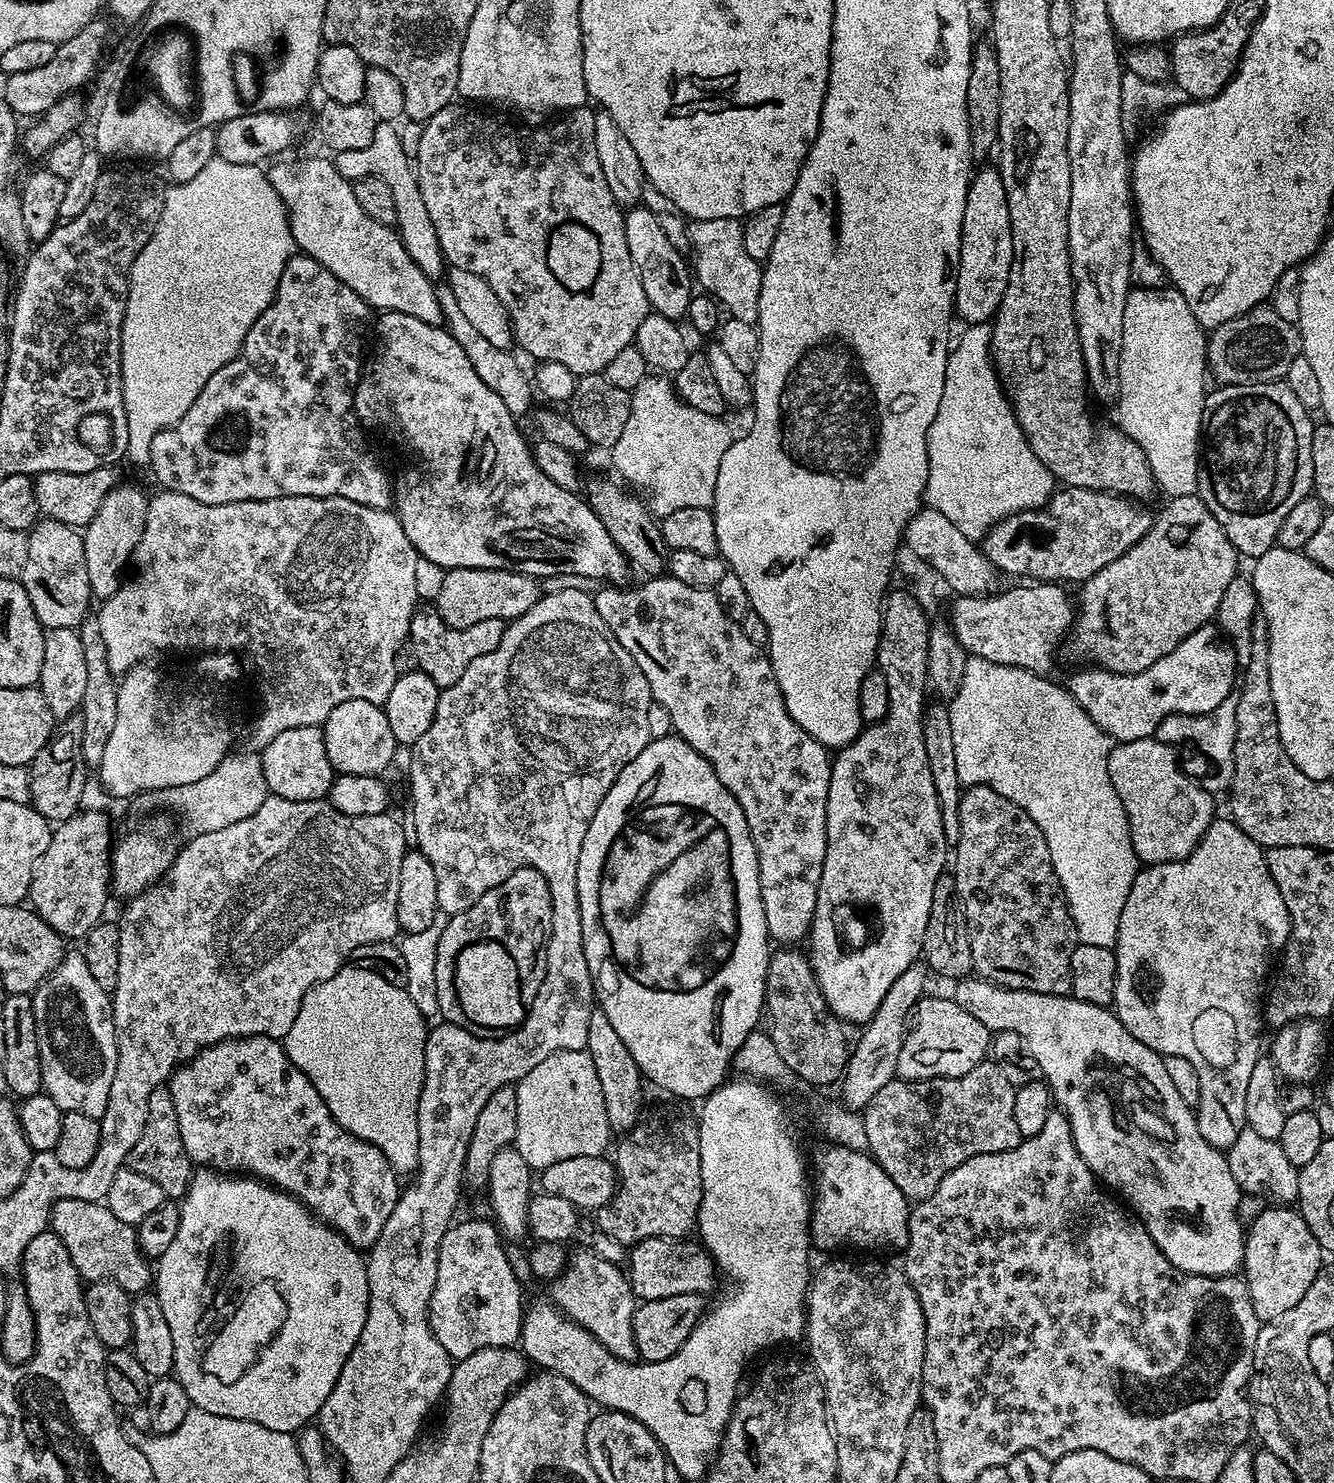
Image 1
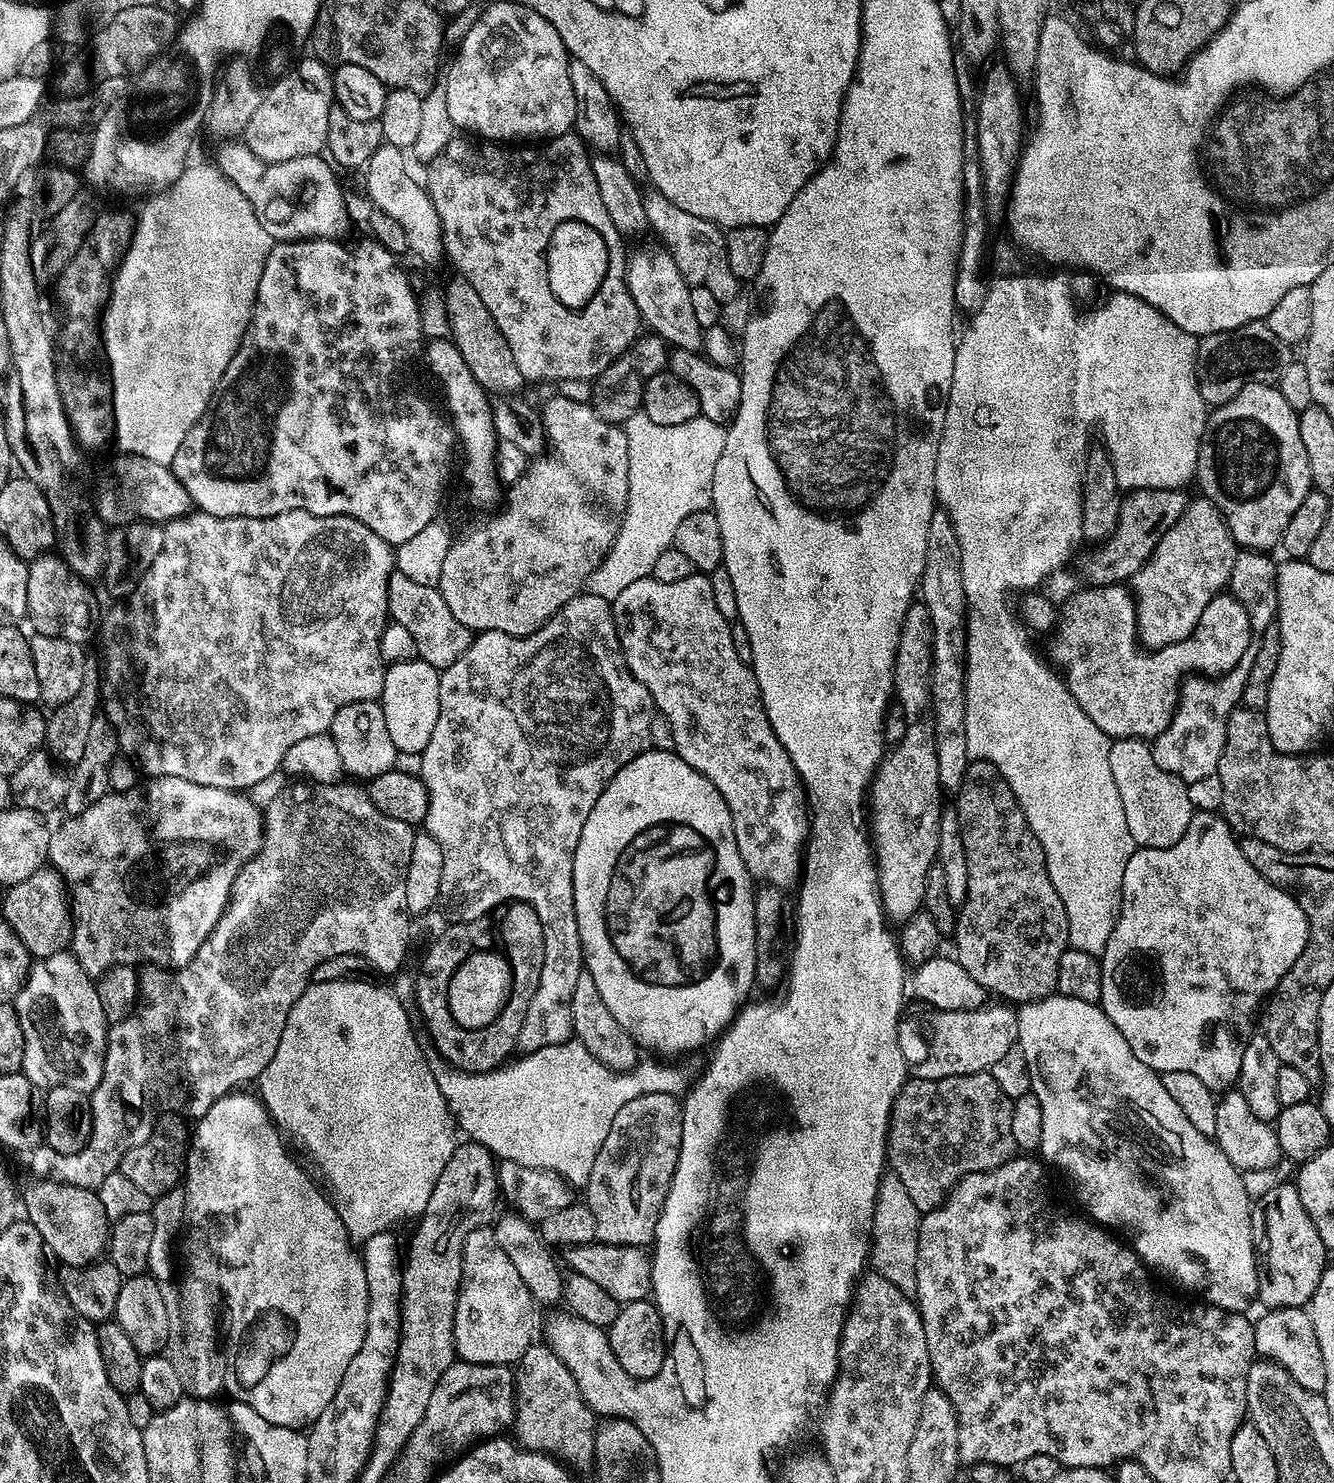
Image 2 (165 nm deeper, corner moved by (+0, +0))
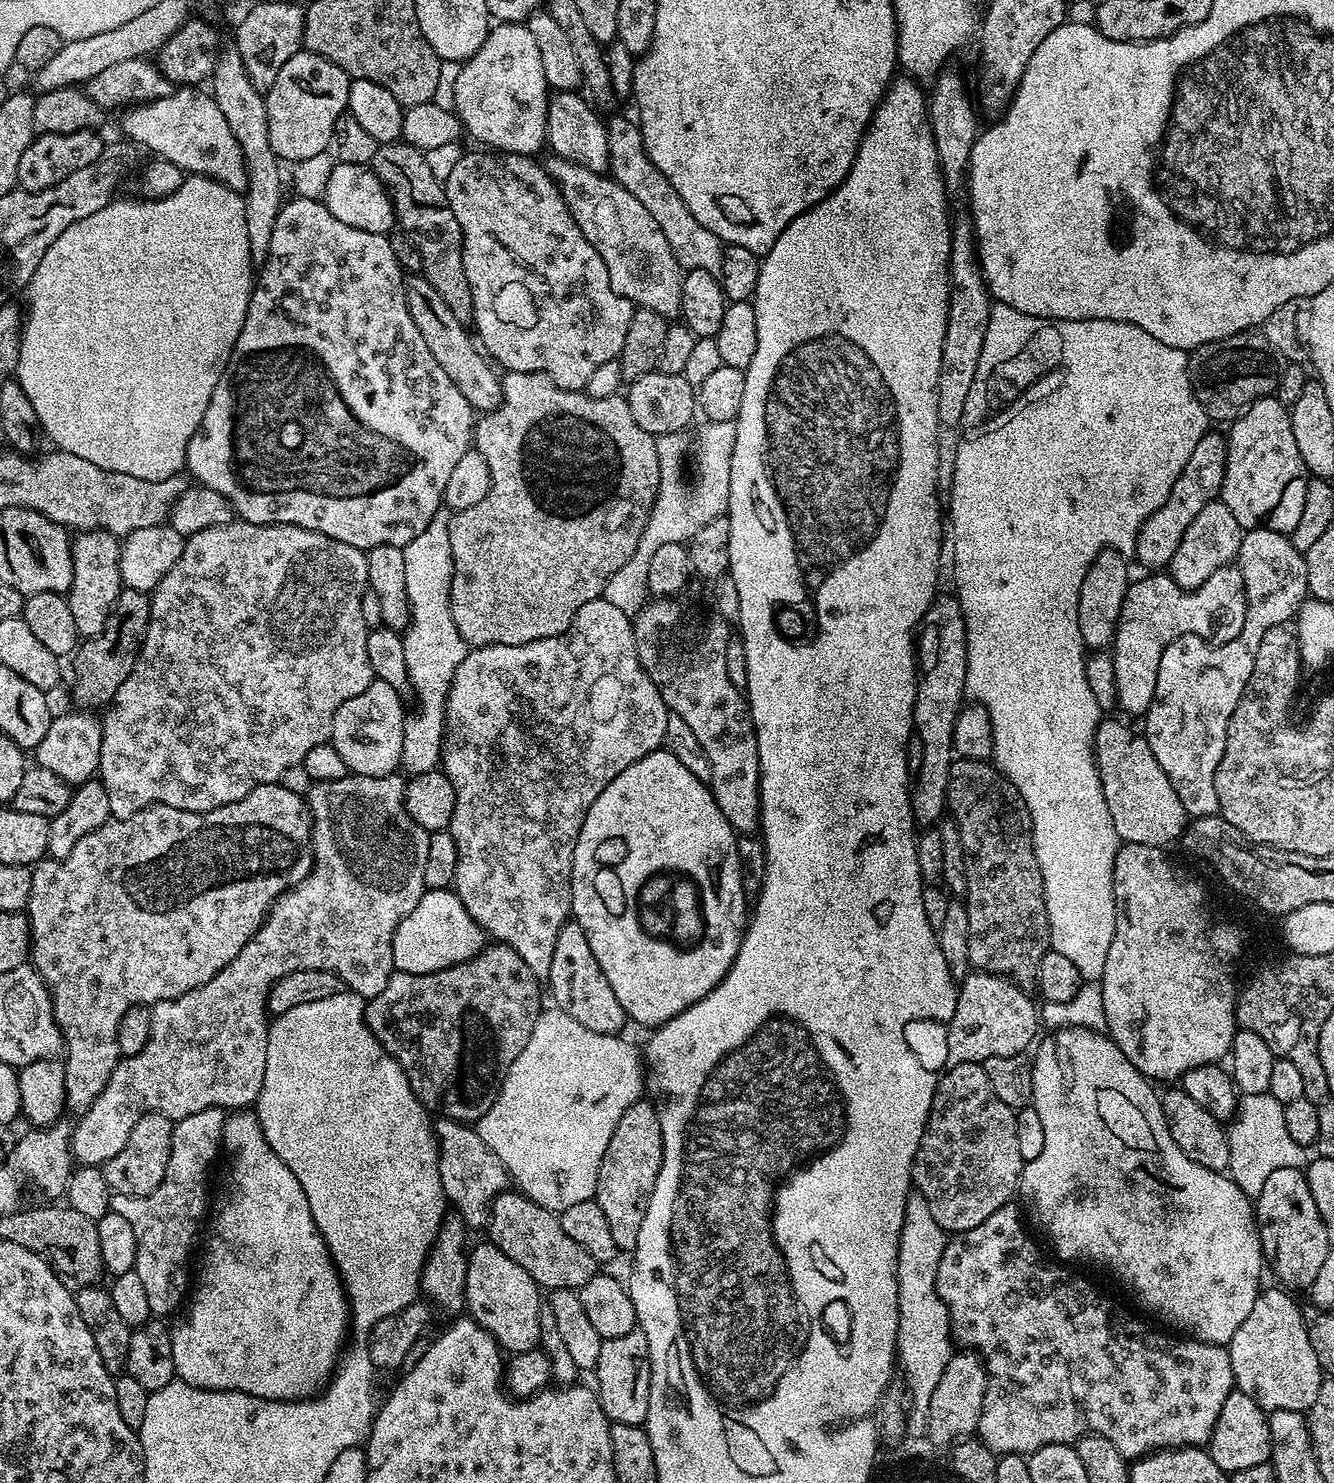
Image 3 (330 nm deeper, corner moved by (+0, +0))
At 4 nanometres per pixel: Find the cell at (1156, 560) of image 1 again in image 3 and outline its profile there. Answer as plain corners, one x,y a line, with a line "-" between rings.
1219,498
1210,501
1195,516
1194,522
1190,522
1186,534
1182,534
1178,550
1174,550
1174,558
1170,565
1173,582
1186,589
1202,586
1206,578
1214,574
1214,570
1224,568
1239,557
1245,531
1242,526
1238,526
1238,518
1230,514
1230,506
1226,506

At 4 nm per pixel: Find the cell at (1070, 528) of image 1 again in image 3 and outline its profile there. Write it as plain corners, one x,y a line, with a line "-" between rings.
1215,430
1205,432
1203,438
1194,446
1194,454
1190,454
1190,462
1186,462
1186,470
1178,474
1178,482
1174,482
1174,490
1170,490
1170,498
1140,527
1138,542
1134,553
1135,559
1140,559
1148,570
1164,570
1171,565
1174,550
1182,542
1182,534
1195,516
1204,509
1208,503
1219,497
1222,482
1226,474
1227,439
1220,436

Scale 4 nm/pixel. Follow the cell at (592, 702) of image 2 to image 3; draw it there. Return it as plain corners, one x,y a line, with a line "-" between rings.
602,598
586,602
586,606
582,606
578,614
574,614
574,622
570,622
568,629
557,636
518,646
482,644
473,647
466,654
466,658
462,658
454,674
444,715
442,753
442,771
454,786
454,812
450,825
454,846
458,846
458,870
454,891
462,906
466,906
470,918
474,918
474,922
478,922
478,926
484,929
493,941
511,946
541,982
547,981
550,974
550,961
554,959
558,930
562,930
562,926
569,923
572,916
572,863
582,822
594,798
598,798
598,794
602,794
602,790
606,790
606,786
610,786
610,782
614,782
614,778
618,778
618,774
622,774
626,766
634,766
634,762
646,758
646,754
657,751
663,745
668,713
662,694
640,664
632,620
622,614
622,610
610,606
610,602

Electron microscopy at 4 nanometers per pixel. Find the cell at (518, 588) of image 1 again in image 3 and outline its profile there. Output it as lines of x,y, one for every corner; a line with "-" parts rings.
505,371
500,380
500,404
493,412
485,412
474,424
474,448
480,452
489,467
492,484
489,493
469,509
457,511
449,519
450,550
452,551
452,617
458,634
470,646
482,644
505,644
518,646
542,638
562,634
574,622
574,614
586,602
603,597
604,587
617,570
622,570
626,562
638,550
638,542
648,525
648,515
656,501
660,489
660,467
656,437
634,422
630,406
623,395
617,394
606,398
592,398
584,390
571,392
558,387
554,381
541,372

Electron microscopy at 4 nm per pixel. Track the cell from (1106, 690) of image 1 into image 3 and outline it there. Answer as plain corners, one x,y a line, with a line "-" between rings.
1235,563
1214,570
1214,574
1210,574
1210,578
1206,578
1202,586
1190,589
1175,584
1171,575
1168,574
1144,575
1148,576
1142,577
1141,580
1133,579
1128,585
1114,641
1116,702
1119,711
1129,712
1136,718
1143,717
1154,698
1154,686
1158,682
1158,662
1162,658
1162,650
1166,650
1170,642
1183,636
1201,636
1203,640
1213,644
1225,644
1238,638
1246,622
1246,606
1248,605
1242,570

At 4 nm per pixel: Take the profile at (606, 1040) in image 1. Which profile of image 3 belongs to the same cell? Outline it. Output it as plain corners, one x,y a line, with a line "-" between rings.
569,922
558,930
558,943
554,946
554,959
550,961
546,988
552,991
551,1003
570,1014
570,1018
582,1022
586,1030
611,1036
625,1031
626,1017
622,1002
618,1002
614,990
610,990
610,982
606,982
606,974
602,974
602,966
598,966
598,958
594,958
594,950
590,950
590,942
586,942
586,934
580,924

